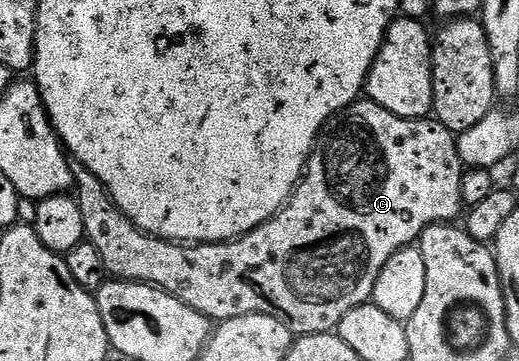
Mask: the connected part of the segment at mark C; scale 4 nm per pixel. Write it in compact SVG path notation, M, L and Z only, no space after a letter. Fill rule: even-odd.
M359 101L353 103L351 107L345 107L326 123L322 128L322 134L314 142L314 152L310 154L306 169L302 172L302 180L298 182L293 195L290 196L290 200L281 211L277 211L268 221L264 221L259 227L249 231L247 235L225 243L187 245L172 243L168 239L157 239L154 235L149 235L147 231L138 228L119 207L114 205L110 196L107 195L100 177L96 177L96 173L84 169L84 165L75 161L71 162L70 168L76 180L76 198L80 205L80 213L84 217L85 242L96 245L100 258L104 260L107 276L123 283L148 283L152 287L159 287L160 290L167 291L172 297L176 297L184 305L196 309L196 313L200 313L211 321L244 317L252 313L277 317L280 321L284 321L284 325L288 325L288 329L295 337L331 334L340 325L344 313L352 313L352 309L356 309L361 303L371 302L376 277L380 277L380 269L384 269L384 265L388 265L388 257L392 257L392 253L417 244L418 240L422 238L424 229L431 227L434 223L454 223L457 215L459 214L459 218L464 211L460 193L460 181L464 168L458 152L458 140L455 132L449 131L445 125L433 117L424 119L396 117L396 113L388 113L388 109L369 101Z

